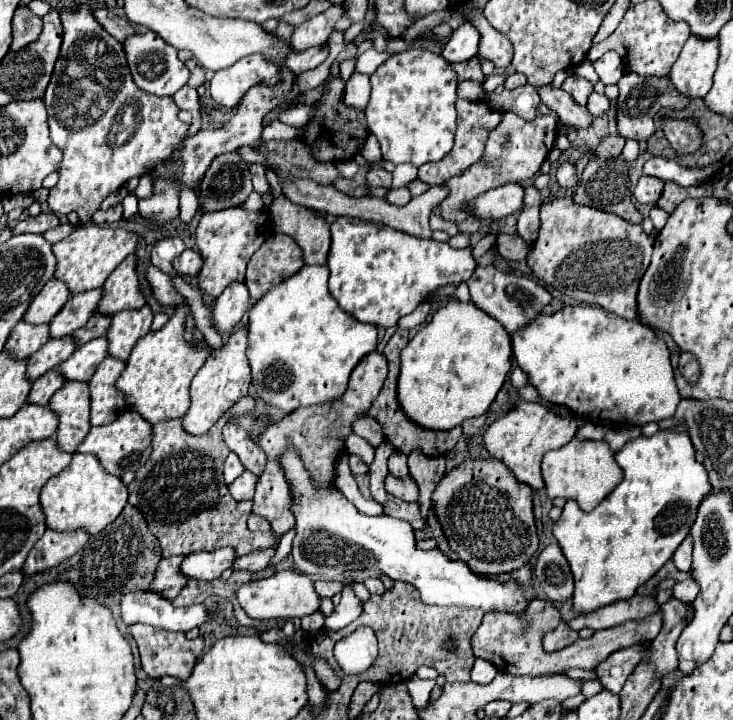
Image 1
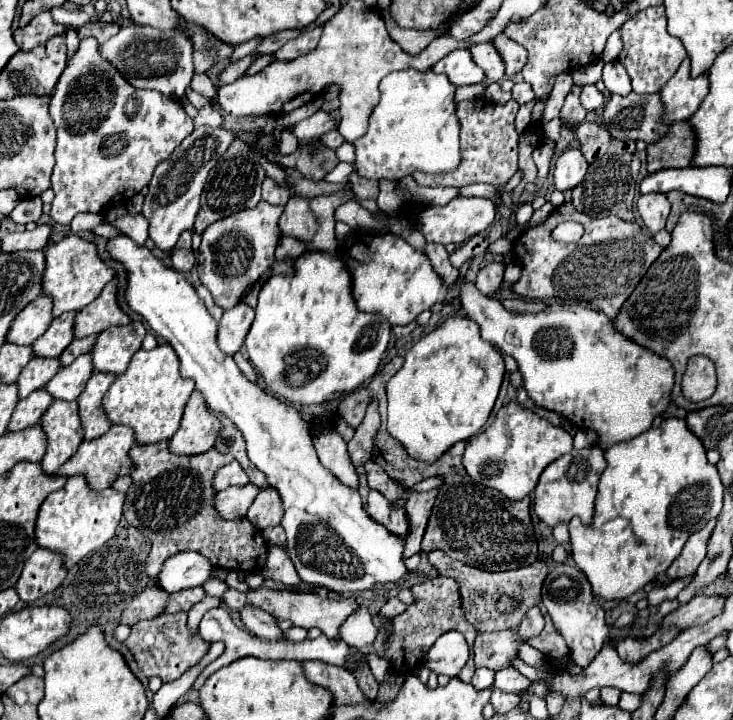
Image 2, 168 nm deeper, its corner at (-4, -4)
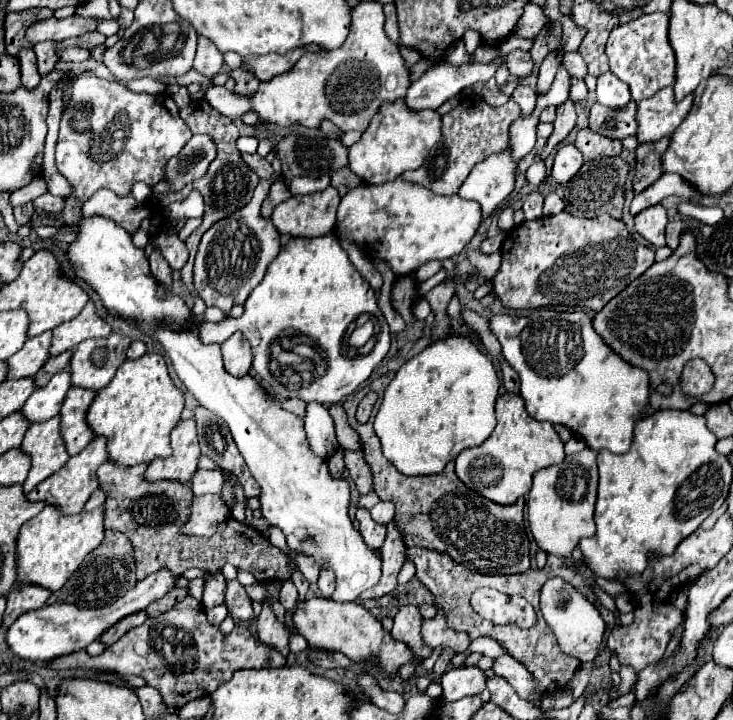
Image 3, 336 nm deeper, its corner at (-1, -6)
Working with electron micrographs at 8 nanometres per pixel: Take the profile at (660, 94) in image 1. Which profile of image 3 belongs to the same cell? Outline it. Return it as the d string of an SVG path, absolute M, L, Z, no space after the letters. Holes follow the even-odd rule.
M631 100L623 108L607 108L607 106L595 102L591 106L591 112L589 112L589 128L593 132L607 136L607 138L623 140L627 136L637 134L635 114L637 114L637 102L635 100Z

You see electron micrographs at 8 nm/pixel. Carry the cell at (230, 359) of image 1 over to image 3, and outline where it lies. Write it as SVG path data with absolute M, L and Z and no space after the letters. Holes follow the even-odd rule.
M181 420L173 428L171 448L173 454L169 458L157 458L149 464L145 472L149 480L161 480L161 478L177 478L181 482L191 480L201 456L199 438L195 432L195 420Z

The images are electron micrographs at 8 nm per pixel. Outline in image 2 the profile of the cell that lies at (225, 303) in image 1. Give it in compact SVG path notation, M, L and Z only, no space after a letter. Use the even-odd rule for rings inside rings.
M244 302L226 310L218 328L220 350L230 356L236 354L242 348L252 322L254 322L254 310Z

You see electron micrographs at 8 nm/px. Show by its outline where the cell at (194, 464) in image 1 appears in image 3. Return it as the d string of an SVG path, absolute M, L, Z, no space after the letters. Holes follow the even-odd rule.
M109 460L97 470L99 484L107 492L105 524L107 528L127 534L133 542L139 580L163 566L173 568L177 574L183 574L183 570L193 566L207 572L219 572L227 562L231 562L235 568L251 572L259 582L289 578L291 572L287 568L287 556L251 526L241 526L239 532L215 532L211 538L185 536L181 530L185 526L185 520L189 518L193 502L191 480L149 482L145 478L145 470L147 464L121 468L119 464L113 464Z

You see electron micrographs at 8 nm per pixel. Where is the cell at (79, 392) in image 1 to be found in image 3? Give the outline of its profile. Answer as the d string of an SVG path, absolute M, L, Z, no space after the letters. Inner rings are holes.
M61 416L31 424L21 448L31 456L31 470L23 482L23 490L29 494L39 482L55 474L69 460L65 440L61 436Z

